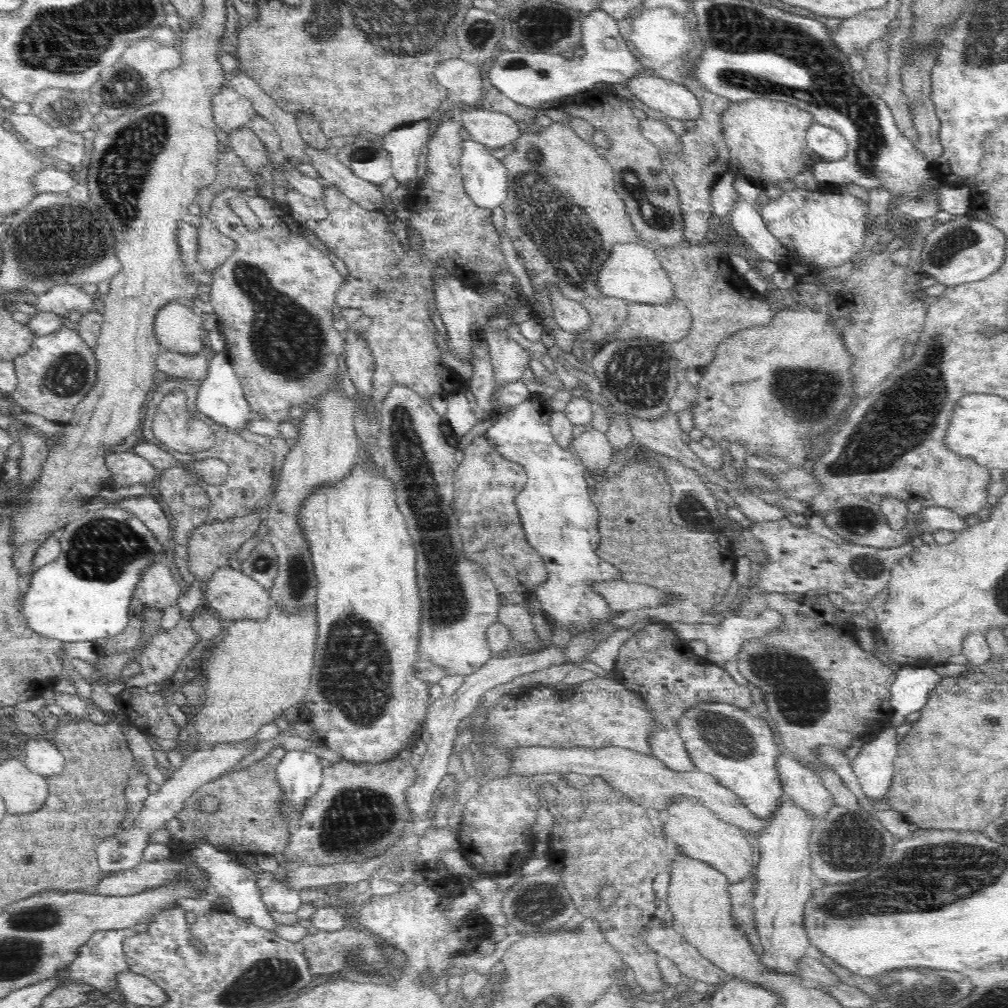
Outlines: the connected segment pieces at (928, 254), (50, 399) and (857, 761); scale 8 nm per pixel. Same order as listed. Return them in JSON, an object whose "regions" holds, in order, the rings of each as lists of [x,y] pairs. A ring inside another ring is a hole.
{"regions":[[[[968,216],[949,217],[925,236],[921,263],[926,276],[946,287],[973,283],[994,274],[1005,257],[1006,237],[988,222],[972,220]]],[[[62,326],[56,332],[47,335],[38,335],[28,349],[28,352],[16,356],[13,360],[17,374],[17,387],[9,394],[9,398],[16,404],[18,410],[32,412],[44,416],[52,422],[65,424],[74,416],[78,404],[84,400],[86,394],[96,384],[97,362],[90,345],[74,331],[74,327]]],[[[890,728],[862,743],[857,756],[851,762],[858,777],[862,795],[881,802],[890,788],[897,757],[897,734]]]]}

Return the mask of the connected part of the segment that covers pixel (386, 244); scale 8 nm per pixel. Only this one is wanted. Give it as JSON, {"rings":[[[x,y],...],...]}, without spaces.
{"rings":[[[451,118],[443,119],[440,124],[437,126],[436,131],[431,135],[431,139],[427,142],[428,147],[428,156],[426,161],[426,174],[423,177],[422,190],[416,192],[416,204],[412,204],[412,210],[410,211],[410,218],[407,221],[407,227],[416,230],[421,236],[423,241],[422,248],[415,252],[412,249],[409,252],[405,252],[399,239],[397,239],[396,234],[393,231],[390,231],[389,224],[387,223],[387,216],[382,210],[366,210],[365,208],[360,207],[353,200],[350,200],[348,197],[344,196],[344,193],[340,192],[335,186],[325,187],[323,197],[321,201],[323,202],[324,208],[328,210],[328,216],[324,220],[318,221],[318,226],[315,228],[314,233],[316,236],[322,240],[324,245],[328,249],[332,250],[340,260],[344,260],[344,264],[347,267],[347,277],[344,277],[344,288],[340,288],[338,296],[335,298],[336,304],[340,308],[359,308],[362,310],[363,314],[370,317],[371,323],[367,329],[365,329],[364,337],[368,343],[369,349],[371,350],[371,355],[373,356],[375,367],[374,374],[372,376],[372,387],[374,390],[372,392],[372,401],[376,404],[379,404],[386,398],[388,391],[394,385],[404,385],[410,389],[414,389],[414,392],[418,393],[420,397],[424,397],[424,401],[430,398],[436,392],[439,392],[442,397],[447,398],[448,396],[457,393],[459,390],[462,390],[466,386],[466,383],[463,382],[462,378],[452,369],[447,369],[447,366],[442,364],[442,357],[440,357],[440,351],[436,343],[434,343],[434,333],[436,332],[436,327],[430,319],[430,310],[435,309],[435,300],[434,300],[434,291],[433,291],[433,270],[436,267],[444,267],[446,271],[450,271],[456,279],[462,281],[463,283],[468,284],[468,286],[484,286],[490,285],[490,282],[494,280],[498,271],[503,271],[508,269],[508,263],[506,263],[506,258],[501,250],[501,241],[500,235],[496,232],[494,225],[492,225],[491,210],[486,208],[480,208],[475,205],[475,202],[466,194],[464,190],[463,180],[461,177],[461,168],[459,165],[459,160],[462,156],[462,124]]]}

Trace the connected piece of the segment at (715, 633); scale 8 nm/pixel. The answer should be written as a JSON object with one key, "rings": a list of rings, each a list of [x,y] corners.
{"rings":[[[764,608],[762,614],[756,616],[756,618],[744,618],[735,613],[734,616],[721,620],[717,625],[706,623],[689,625],[681,622],[669,623],[668,625],[673,630],[673,633],[682,640],[686,640],[687,642],[691,640],[702,640],[702,642],[708,646],[709,652],[707,659],[712,664],[724,668],[726,662],[736,659],[744,642],[764,636],[769,632],[774,632],[781,627],[782,621],[782,615],[779,614],[779,612],[776,612],[771,608]]]}

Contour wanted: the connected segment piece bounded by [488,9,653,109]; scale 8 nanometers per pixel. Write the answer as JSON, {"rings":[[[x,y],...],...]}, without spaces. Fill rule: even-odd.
{"rings":[[[599,9],[583,16],[582,33],[582,47],[586,53],[578,59],[564,62],[560,54],[546,54],[546,52],[528,54],[526,50],[522,52],[506,50],[500,56],[495,56],[492,67],[488,69],[492,86],[510,100],[534,109],[542,104],[590,90],[601,82],[613,85],[625,84],[625,80],[636,75],[651,73],[653,67],[637,60],[620,35],[617,20],[608,16],[608,13]]]}

